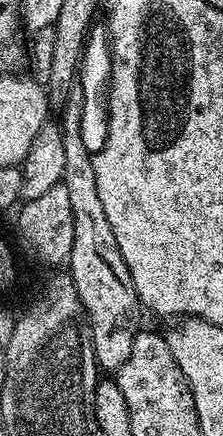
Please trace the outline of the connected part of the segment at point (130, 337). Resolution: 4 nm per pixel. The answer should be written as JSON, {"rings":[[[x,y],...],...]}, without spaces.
{"rings":[[[73,87],[68,102],[62,107],[62,148],[66,151],[62,184],[70,198],[70,211],[74,211],[74,243],[66,265],[67,268],[72,268],[72,282],[89,317],[97,366],[104,371],[115,371],[128,358],[136,334],[141,332],[142,306],[134,287],[134,279],[130,279],[126,259],[122,259],[122,251],[118,251],[118,239],[114,239],[114,231],[106,220],[106,210],[102,207],[102,198],[98,195],[98,178],[94,176],[93,153],[82,143],[82,95],[81,88]]]}

